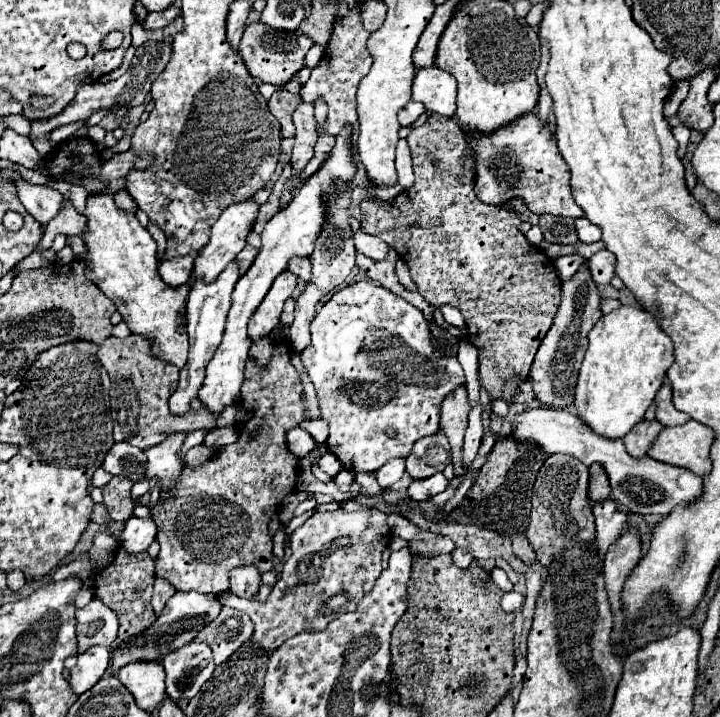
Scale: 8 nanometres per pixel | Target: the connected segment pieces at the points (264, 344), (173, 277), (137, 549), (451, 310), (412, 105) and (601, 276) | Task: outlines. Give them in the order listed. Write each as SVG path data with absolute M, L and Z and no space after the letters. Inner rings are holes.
M265 337L265 339L261 339L261 341L255 341L255 343L251 345L251 349L249 349L249 357L253 357L253 359L263 367L263 365L267 365L269 359L271 359L271 347L273 347L273 343L271 343L269 337Z
M191 251L189 255L183 255L179 259L165 259L159 265L159 275L161 279L171 285L171 287L179 287L183 283L191 281L193 275L193 267L195 267L195 255L199 251Z
M131 517L127 523L125 523L125 531L123 535L119 537L121 539L121 545L127 549L127 553L135 555L135 553L141 553L141 551L147 551L151 541L155 539L155 523L153 519L139 519L139 517Z
M443 305L443 307L441 307L441 313L443 313L443 317L445 317L445 321L447 321L449 325L453 325L453 327L461 329L461 331L467 335L465 319L463 319L463 315L459 313L459 309L457 309L457 307L453 307L453 305Z
M409 101L401 111L399 111L399 123L403 125L403 127L407 127L407 125L413 125L421 115L425 113L425 107L423 107L423 103L417 103L417 101Z
M607 249L595 253L589 259L589 271L595 279L595 283L609 283L615 277L615 255Z

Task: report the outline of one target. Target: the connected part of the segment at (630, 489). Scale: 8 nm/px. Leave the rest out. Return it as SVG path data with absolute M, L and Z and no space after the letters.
M527 407L523 413L519 413L511 421L511 437L517 443L533 441L547 455L551 453L573 455L581 459L587 467L591 467L593 463L601 463L609 477L613 499L623 503L631 513L637 513L637 515L651 515L651 513L667 515L675 505L691 503L703 491L703 481L699 475L681 467L665 465L647 455L643 459L635 459L625 451L625 445L621 439L615 439L615 441L599 439L599 435L595 435L595 431L587 427L587 423L583 423L575 413L567 409Z

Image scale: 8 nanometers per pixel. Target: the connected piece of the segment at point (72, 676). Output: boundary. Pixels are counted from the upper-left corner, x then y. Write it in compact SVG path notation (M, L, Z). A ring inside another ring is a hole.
M91 647L89 651L77 655L77 665L69 671L69 687L75 695L91 689L107 671L111 659L111 649L107 647Z

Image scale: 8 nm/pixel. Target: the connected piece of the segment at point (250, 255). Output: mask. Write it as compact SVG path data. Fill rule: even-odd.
M245 245L245 249L237 255L237 263L239 263L239 267L241 267L241 273L245 273L249 267L251 267L251 263L255 261L255 255L257 255L259 251L255 249L255 247L251 247L251 245Z

